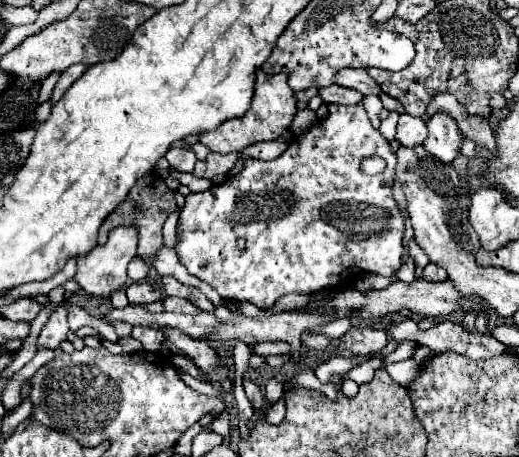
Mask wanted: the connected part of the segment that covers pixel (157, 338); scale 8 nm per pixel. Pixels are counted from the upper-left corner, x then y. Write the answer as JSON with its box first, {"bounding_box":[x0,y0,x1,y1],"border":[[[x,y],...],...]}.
{"bounding_box":[132,326,164,352],"border":[[[134,326],[132,330],[132,338],[140,340],[144,350],[148,352],[158,352],[158,346],[164,340],[164,334],[160,330],[152,330],[152,328],[144,328],[144,326]]]}

